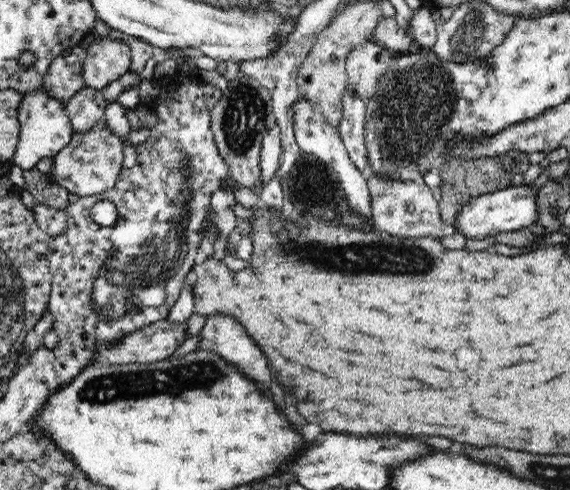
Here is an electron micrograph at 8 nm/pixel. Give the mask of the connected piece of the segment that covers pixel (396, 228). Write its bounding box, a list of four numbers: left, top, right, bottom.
[367,173,447,241]

